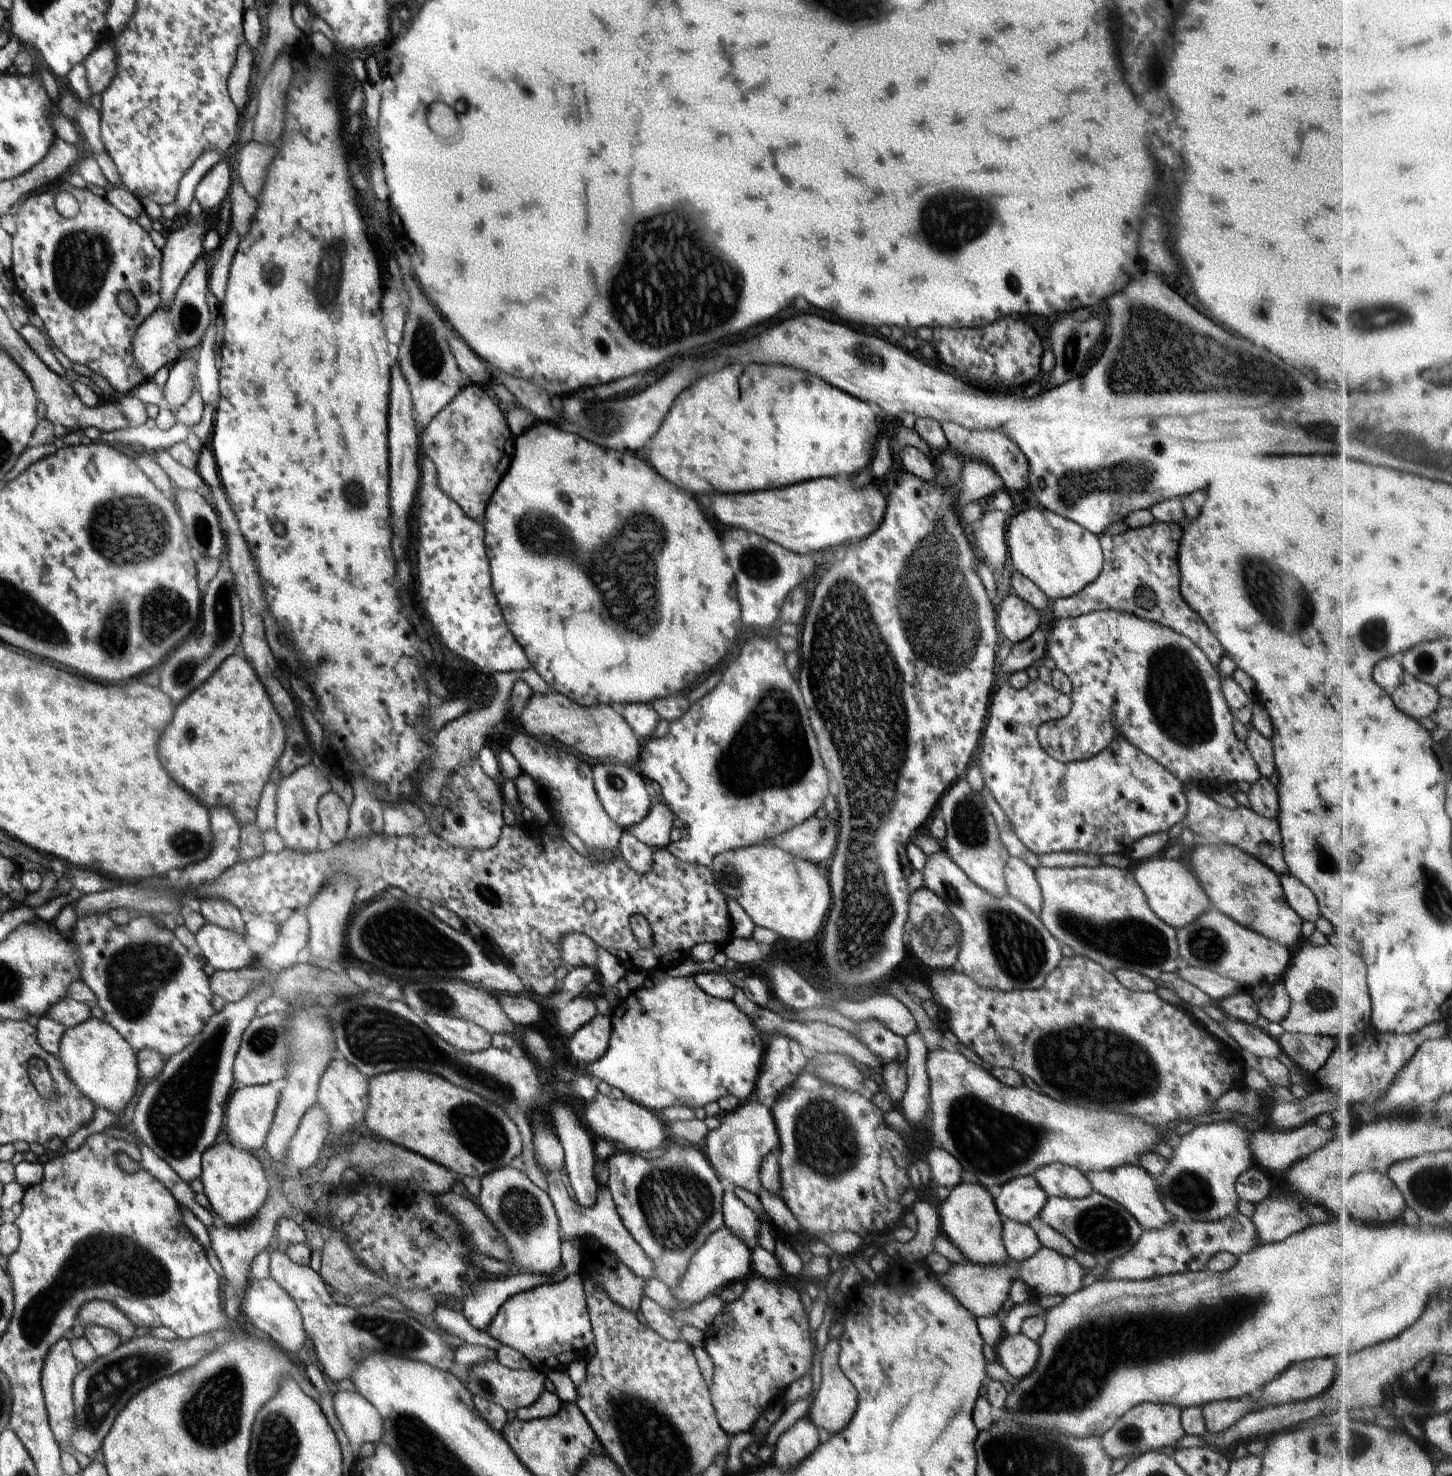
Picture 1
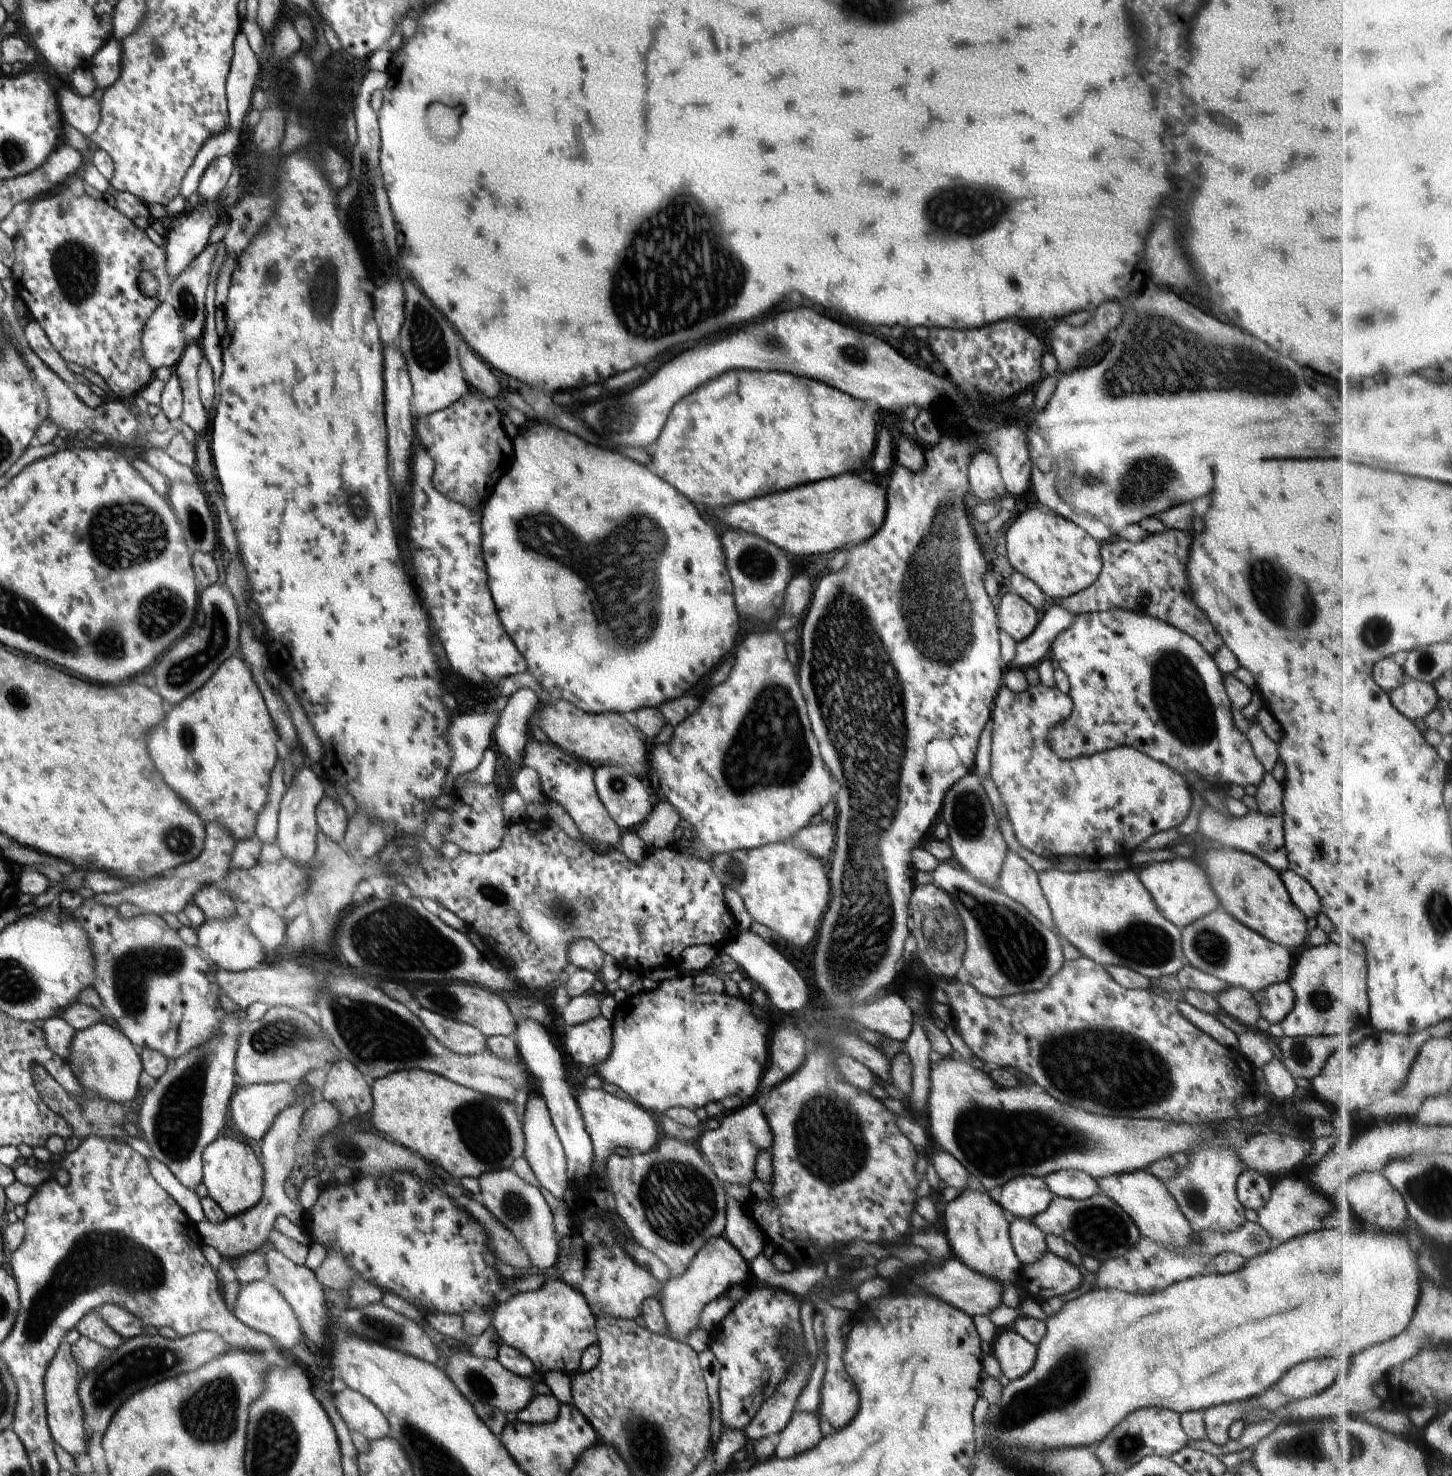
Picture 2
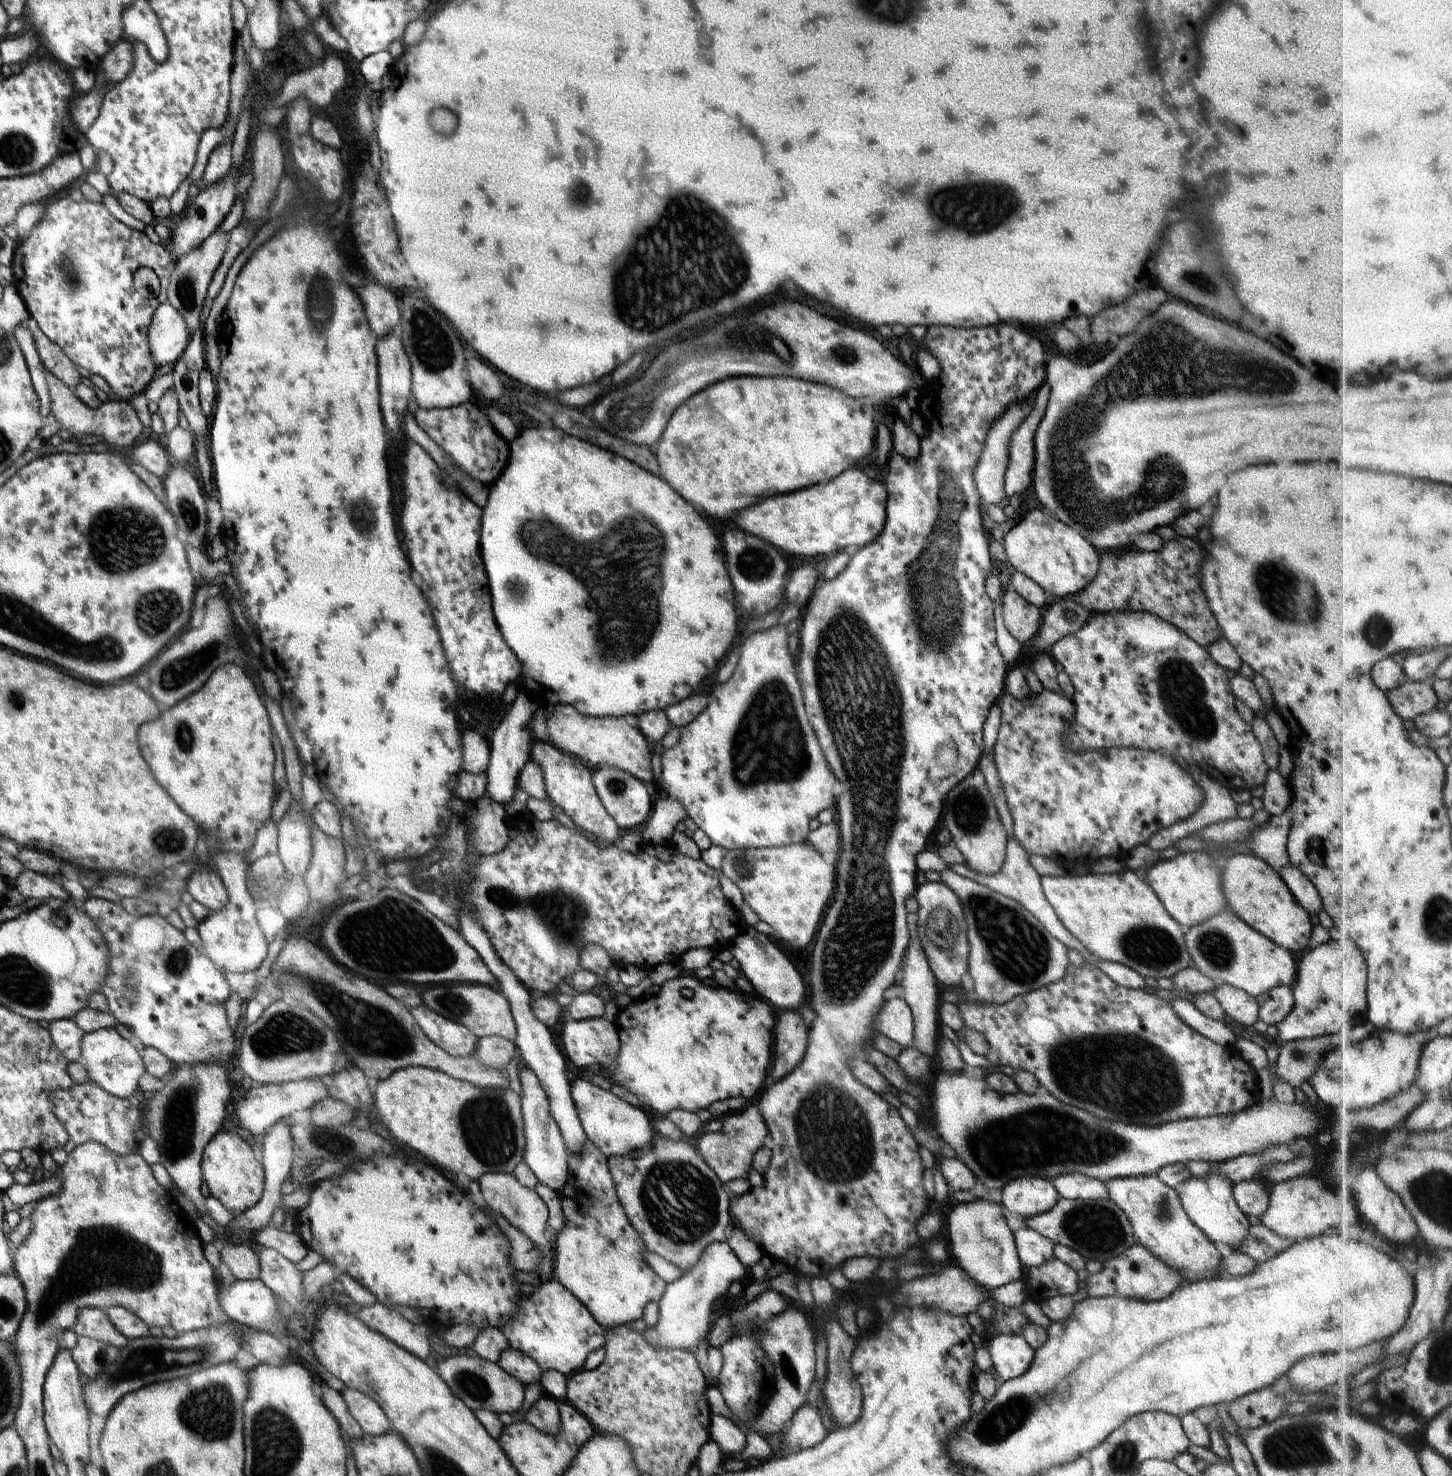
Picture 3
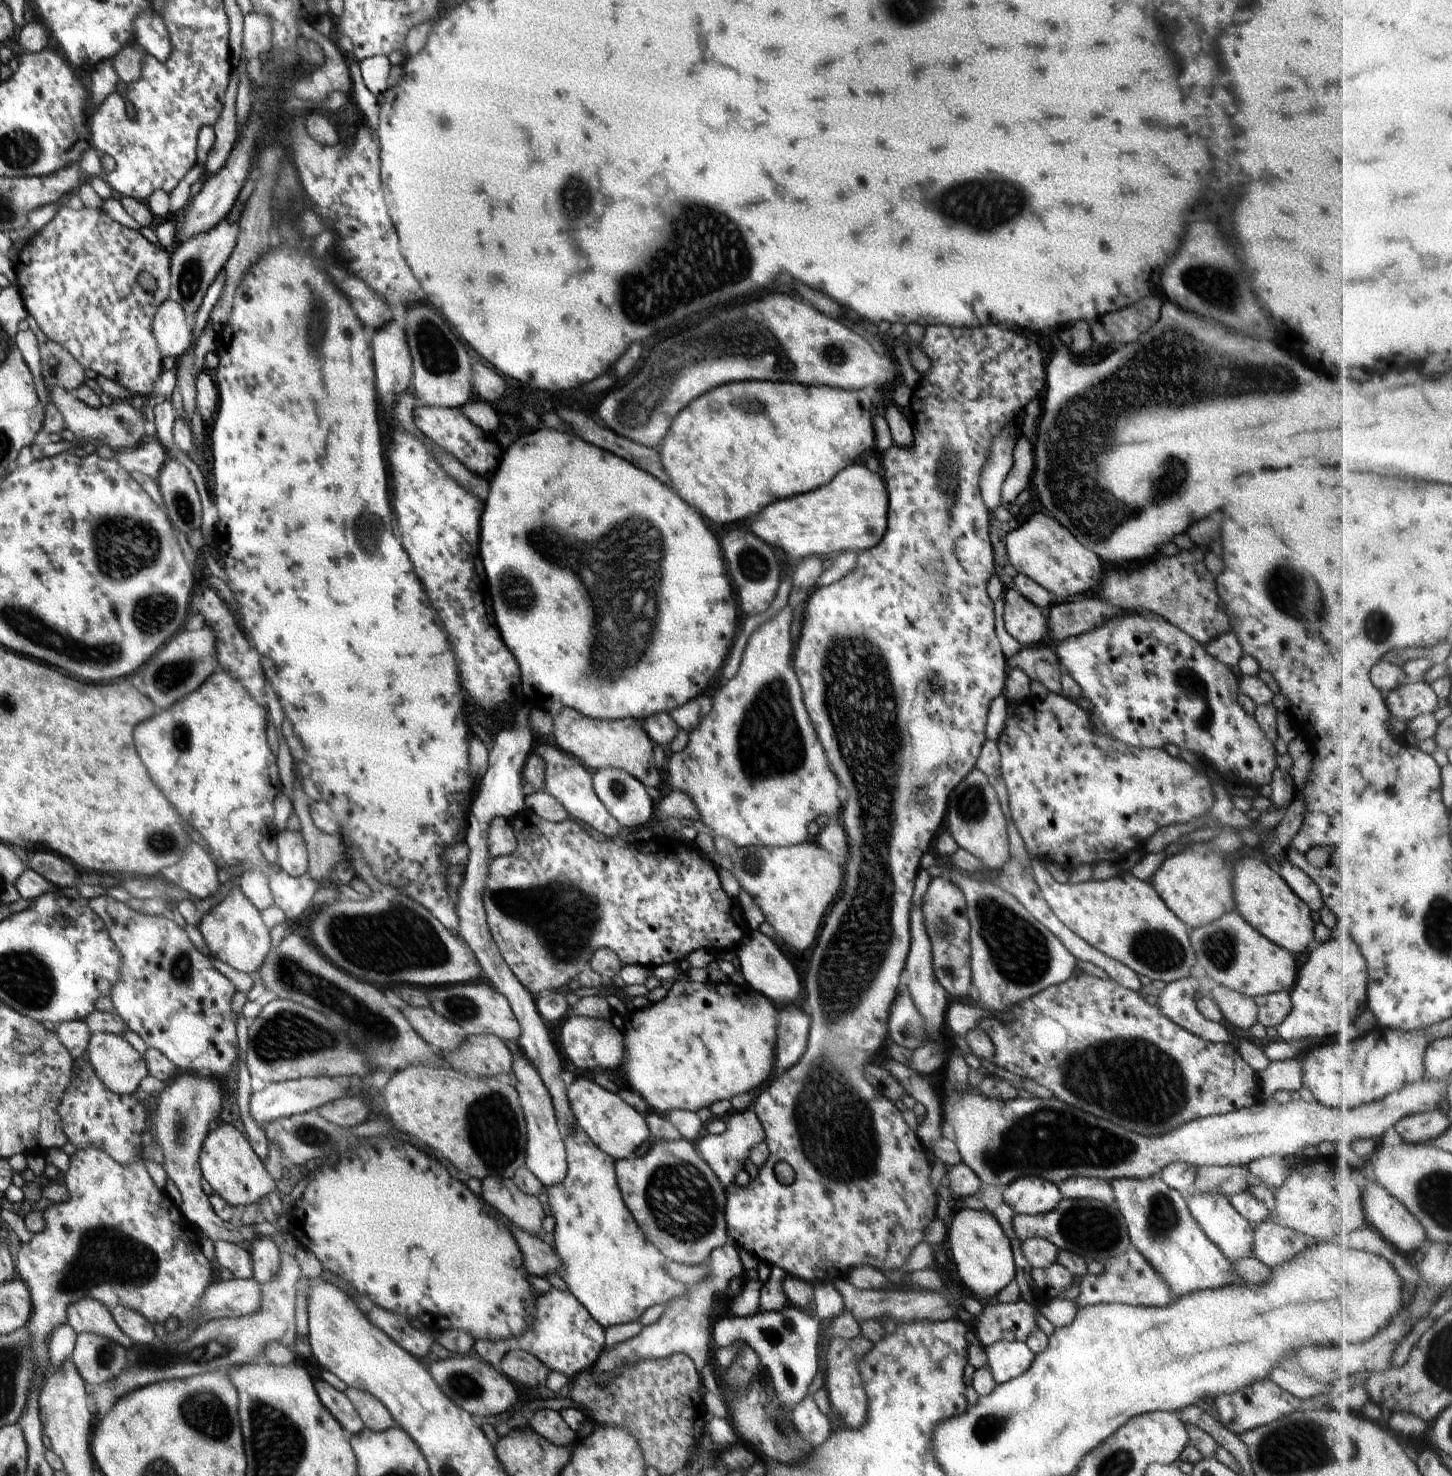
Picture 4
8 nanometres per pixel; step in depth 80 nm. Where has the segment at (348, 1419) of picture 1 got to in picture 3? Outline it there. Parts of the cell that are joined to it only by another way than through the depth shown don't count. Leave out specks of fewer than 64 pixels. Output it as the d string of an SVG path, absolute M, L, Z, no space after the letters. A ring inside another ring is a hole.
M348 1387L340 1393L347 1404L349 1413L356 1419L366 1435L383 1435L393 1431L392 1423L372 1397Z

